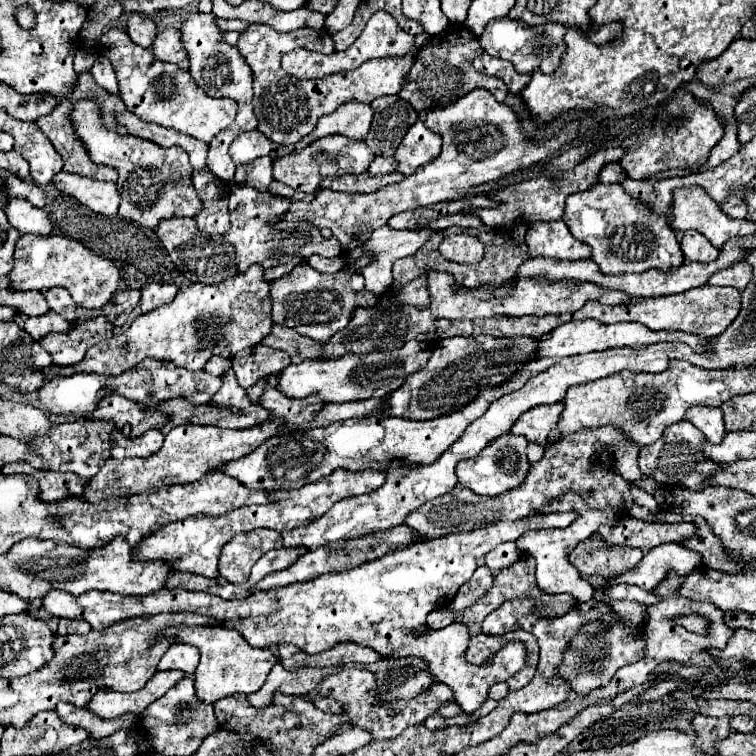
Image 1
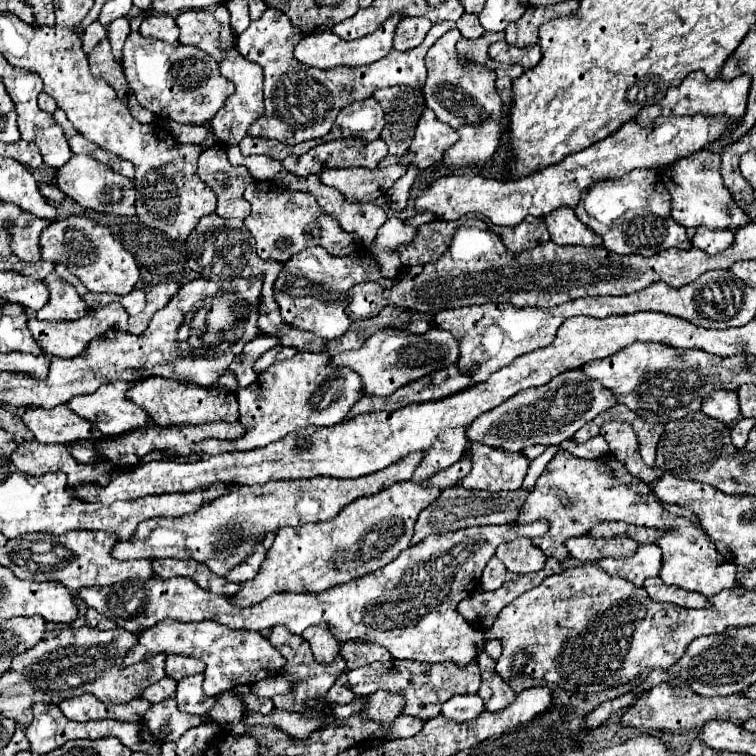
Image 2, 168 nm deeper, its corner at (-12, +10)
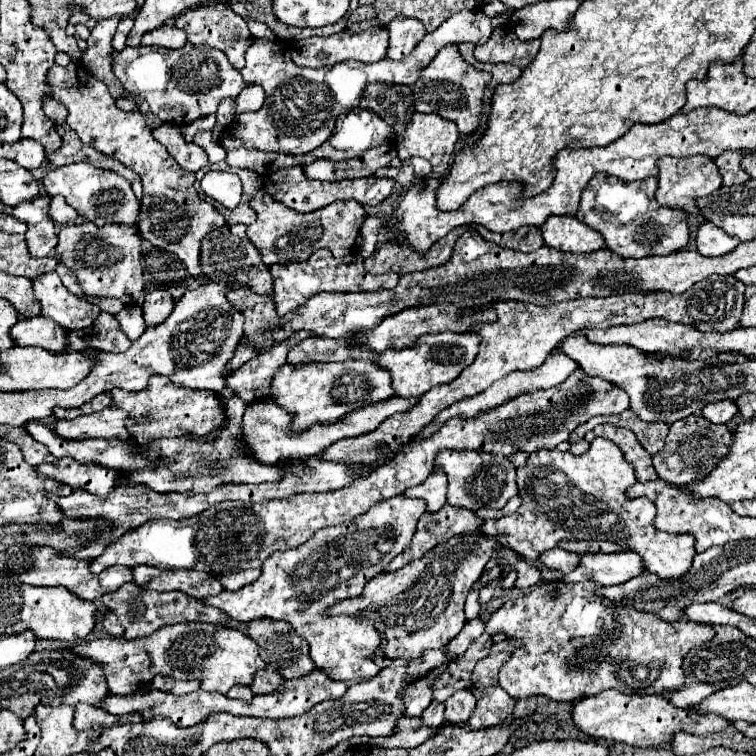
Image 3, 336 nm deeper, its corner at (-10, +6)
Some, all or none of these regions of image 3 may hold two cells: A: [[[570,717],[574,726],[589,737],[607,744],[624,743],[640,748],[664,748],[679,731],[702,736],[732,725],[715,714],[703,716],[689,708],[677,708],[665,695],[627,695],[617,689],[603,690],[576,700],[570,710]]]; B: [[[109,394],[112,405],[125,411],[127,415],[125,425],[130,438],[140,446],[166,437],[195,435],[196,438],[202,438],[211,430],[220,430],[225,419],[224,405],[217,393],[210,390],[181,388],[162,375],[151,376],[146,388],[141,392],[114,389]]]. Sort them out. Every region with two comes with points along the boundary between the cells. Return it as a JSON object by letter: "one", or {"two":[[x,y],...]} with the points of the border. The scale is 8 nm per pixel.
{"A":"one","B":"one"}

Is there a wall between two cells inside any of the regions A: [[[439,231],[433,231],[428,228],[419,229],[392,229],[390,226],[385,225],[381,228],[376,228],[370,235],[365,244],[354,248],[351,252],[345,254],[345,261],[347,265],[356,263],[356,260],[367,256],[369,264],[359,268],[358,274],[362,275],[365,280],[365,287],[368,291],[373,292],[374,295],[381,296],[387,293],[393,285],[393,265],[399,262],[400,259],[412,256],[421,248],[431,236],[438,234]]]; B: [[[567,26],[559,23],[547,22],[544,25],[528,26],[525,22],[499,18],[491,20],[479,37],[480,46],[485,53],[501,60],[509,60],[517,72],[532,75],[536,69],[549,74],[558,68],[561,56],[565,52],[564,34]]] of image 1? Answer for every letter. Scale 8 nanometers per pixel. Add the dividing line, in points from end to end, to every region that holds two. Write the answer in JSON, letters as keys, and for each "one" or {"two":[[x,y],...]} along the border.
{"A":"one","B":"one"}

